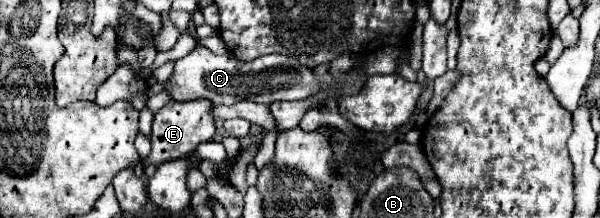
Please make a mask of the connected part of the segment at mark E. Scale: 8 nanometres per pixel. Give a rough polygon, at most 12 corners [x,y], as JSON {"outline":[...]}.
{"outline":[[209,101],[155,113],[149,165],[175,161],[215,133]]}

